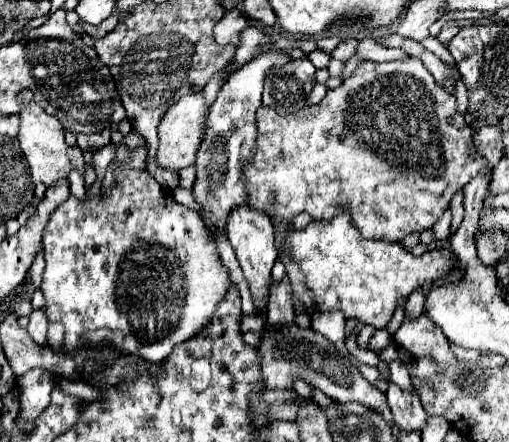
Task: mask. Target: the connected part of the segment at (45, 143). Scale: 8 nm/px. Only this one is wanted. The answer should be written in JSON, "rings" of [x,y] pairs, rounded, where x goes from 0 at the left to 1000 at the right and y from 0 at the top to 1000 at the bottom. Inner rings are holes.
{"rings":[[[45,206],[37,210],[37,224],[45,229],[45,242],[37,251],[37,301],[33,301],[33,319],[41,328],[45,351],[57,364],[61,378],[61,405],[65,414],[84,414],[84,419],[108,419],[112,410],[128,405],[136,396],[139,382],[155,382],[163,391],[163,346],[155,333],[136,333],[128,324],[128,292],[116,278],[116,269],[92,260],[69,229],[65,229],[65,210],[61,206]]]}

